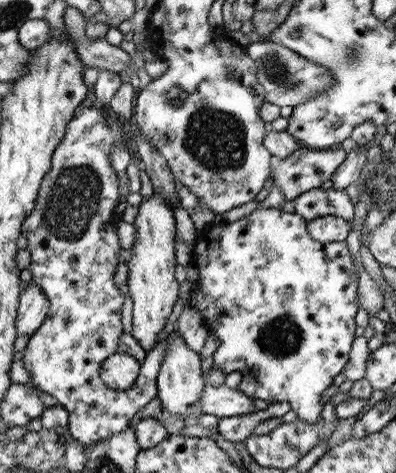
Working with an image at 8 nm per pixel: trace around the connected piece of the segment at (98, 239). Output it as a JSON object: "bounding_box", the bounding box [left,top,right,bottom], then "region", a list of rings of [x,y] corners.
{"bounding_box":[20,106,169,446],"region":[[[93,106],[82,108],[72,116],[67,122],[64,136],[51,155],[50,167],[42,178],[33,210],[20,228],[20,235],[25,235],[27,240],[31,281],[43,293],[49,305],[47,316],[22,350],[21,363],[29,371],[28,381],[40,391],[55,397],[56,403],[67,411],[66,425],[70,436],[87,446],[109,439],[128,427],[131,417],[156,397],[157,372],[169,340],[168,333],[145,352],[135,382],[127,389],[111,389],[99,379],[101,362],[117,351],[117,341],[122,333],[119,319],[123,296],[112,279],[121,248],[116,235],[119,219],[113,209],[118,198],[118,180],[109,161],[109,150],[123,139],[122,121],[107,108],[97,109]]]}

